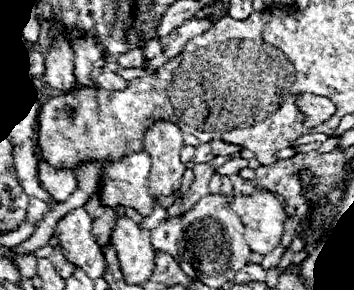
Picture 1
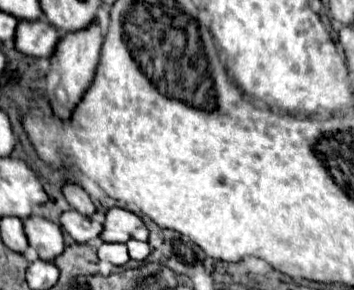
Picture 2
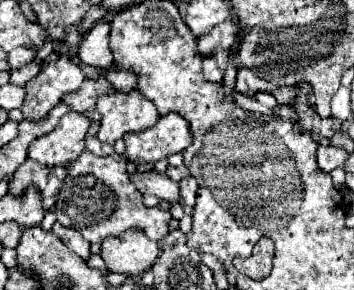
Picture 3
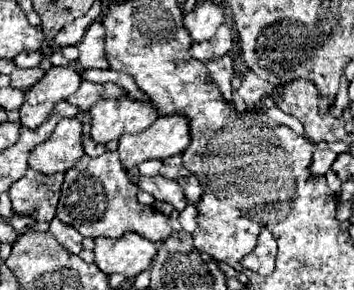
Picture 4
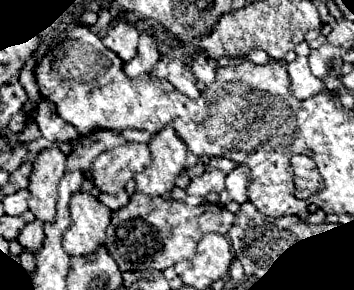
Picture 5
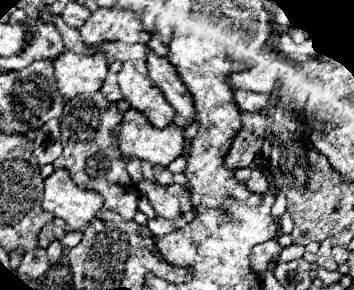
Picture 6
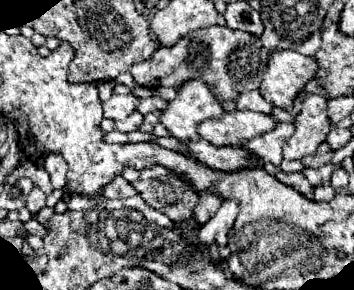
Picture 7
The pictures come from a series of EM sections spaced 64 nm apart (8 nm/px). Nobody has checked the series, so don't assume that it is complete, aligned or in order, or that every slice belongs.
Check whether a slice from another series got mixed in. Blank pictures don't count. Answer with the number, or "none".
2

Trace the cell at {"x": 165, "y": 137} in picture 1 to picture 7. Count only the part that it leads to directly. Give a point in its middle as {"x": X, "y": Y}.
{"x": 194, "y": 104}

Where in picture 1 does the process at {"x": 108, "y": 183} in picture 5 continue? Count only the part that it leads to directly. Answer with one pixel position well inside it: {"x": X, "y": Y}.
{"x": 127, "y": 183}

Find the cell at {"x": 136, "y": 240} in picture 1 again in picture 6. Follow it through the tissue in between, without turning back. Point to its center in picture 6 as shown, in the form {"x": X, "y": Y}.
{"x": 72, "y": 74}

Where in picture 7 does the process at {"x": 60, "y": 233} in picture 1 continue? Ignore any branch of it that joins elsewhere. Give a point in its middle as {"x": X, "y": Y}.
{"x": 311, "y": 128}

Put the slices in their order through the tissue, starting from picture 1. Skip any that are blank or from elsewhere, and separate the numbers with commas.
1, 3, 4, 5, 6, 7

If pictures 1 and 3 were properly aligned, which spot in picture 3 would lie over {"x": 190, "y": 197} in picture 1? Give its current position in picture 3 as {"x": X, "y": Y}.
{"x": 132, "y": 175}

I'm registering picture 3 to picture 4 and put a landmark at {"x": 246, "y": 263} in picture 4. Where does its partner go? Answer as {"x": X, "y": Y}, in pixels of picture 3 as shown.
{"x": 242, "y": 264}

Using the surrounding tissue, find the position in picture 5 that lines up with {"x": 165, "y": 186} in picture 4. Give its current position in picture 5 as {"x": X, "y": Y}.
{"x": 200, "y": 182}

